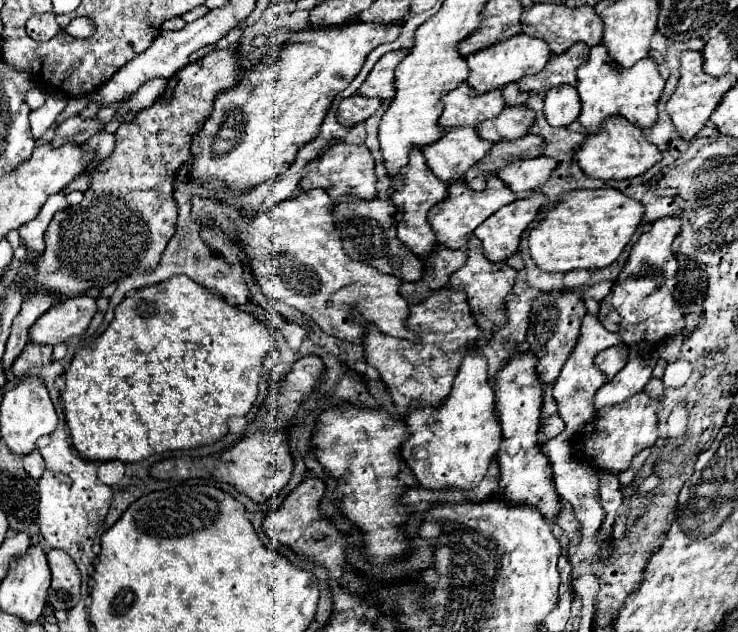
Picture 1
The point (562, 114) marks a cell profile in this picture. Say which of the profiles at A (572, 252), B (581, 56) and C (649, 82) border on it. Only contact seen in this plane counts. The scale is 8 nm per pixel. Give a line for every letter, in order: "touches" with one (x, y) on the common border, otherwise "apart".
A: apart
B: touches (557, 86)
C: touches (580, 101)

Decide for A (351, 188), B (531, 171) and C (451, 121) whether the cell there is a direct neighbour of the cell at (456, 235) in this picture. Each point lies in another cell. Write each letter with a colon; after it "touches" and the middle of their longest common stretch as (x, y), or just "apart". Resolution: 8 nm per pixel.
A: apart
B: touches (507, 185)
C: apart

